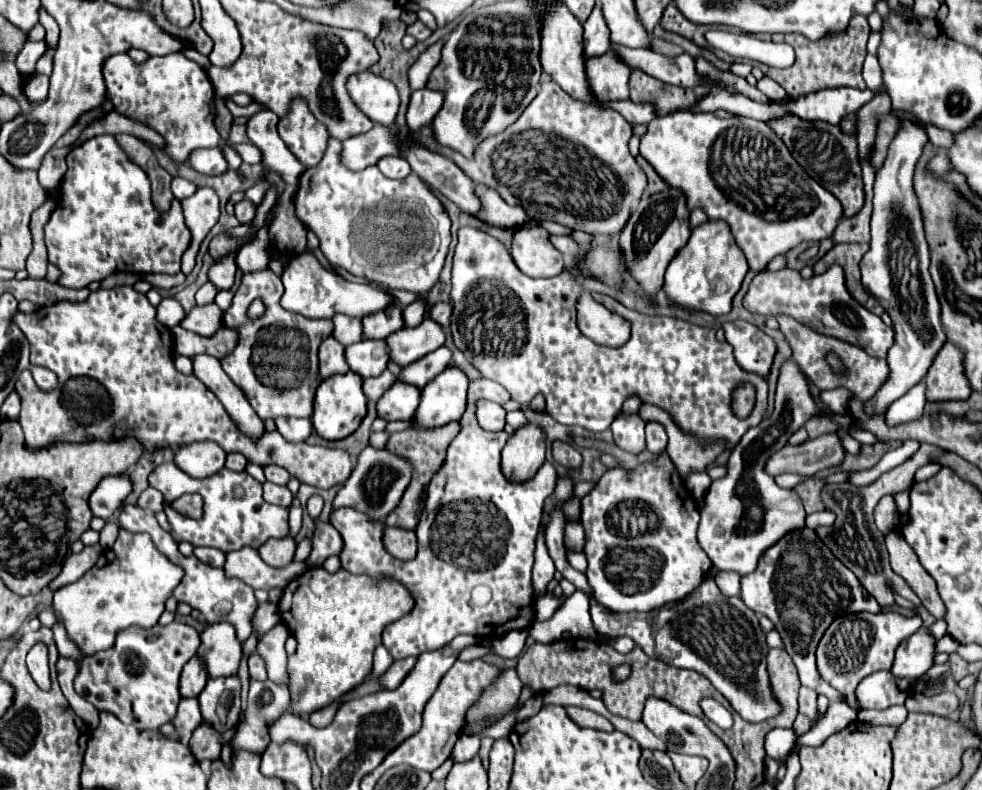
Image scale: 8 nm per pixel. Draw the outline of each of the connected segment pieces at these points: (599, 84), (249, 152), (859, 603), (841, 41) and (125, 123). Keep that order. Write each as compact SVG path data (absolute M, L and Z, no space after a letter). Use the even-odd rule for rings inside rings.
M609 49L603 55L589 57L587 63L587 73L589 73L589 83L593 93L597 93L599 101L619 101L619 99L629 99L629 65L623 63L619 53L615 49Z
M227 140L226 144L235 149L235 151L239 151L245 163L261 163L261 159L263 159L263 153L253 143L247 142L243 143L243 145L231 145Z
M801 527L785 533L775 545L771 545L759 559L753 573L741 579L743 603L765 617L769 617L781 635L785 651L793 659L801 685L823 693L831 701L839 701L837 691L821 679L815 665L815 649L825 629L845 613L857 611L881 611L879 603L863 589L853 571L849 571L817 537L815 529Z
M853 17L849 23L849 29L841 33L841 37L825 37L825 41L809 41L801 35L769 35L769 39L779 39L785 43L791 43L797 59L789 69L779 69L779 75L783 75L783 87L787 89L789 97L797 97L801 93L825 89L825 87L855 87L865 89L865 81L861 77L863 61L867 55L867 39L869 39L869 23L867 17Z
M111 111L103 119L97 119L89 127L85 127L85 131L81 133L81 137L79 137L77 143L83 143L85 139L91 139L91 137L97 137L97 135L103 135L103 133L109 133L109 135L131 133L131 135L143 139L143 141L155 143L157 147L165 147L167 145L167 141L157 131L153 131L145 123L141 123L137 119L131 119L131 117L127 117L123 113L117 113L117 111Z

